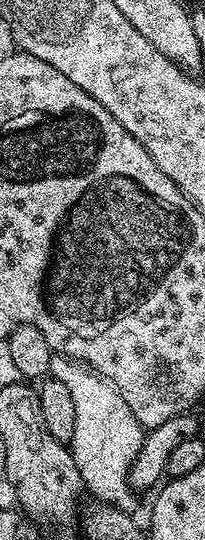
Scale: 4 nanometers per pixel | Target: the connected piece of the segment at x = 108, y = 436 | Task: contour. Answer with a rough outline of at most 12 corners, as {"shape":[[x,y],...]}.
{"shape":[[55,356],[73,459],[98,503],[132,511],[146,431],[114,386]]}

